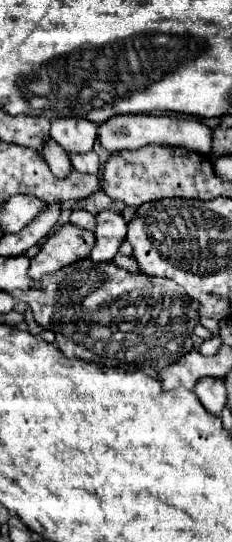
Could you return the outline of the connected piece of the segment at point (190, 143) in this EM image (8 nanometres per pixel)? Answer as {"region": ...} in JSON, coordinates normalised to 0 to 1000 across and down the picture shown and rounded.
{"region":[[[496,212],[444,227],[418,227],[418,249],[427,264],[470,279],[470,282],[522,282],[539,275],[608,275],[634,268],[737,268],[737,271],[797,271],[797,275],[841,275],[849,282],[901,286],[909,279],[909,256],[918,242],[849,223],[849,220],[772,220],[772,216],[728,216],[728,212]]]}

